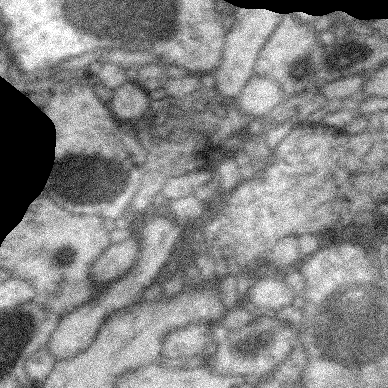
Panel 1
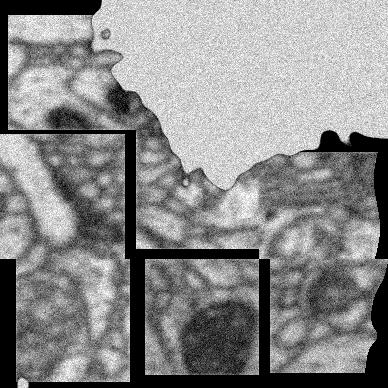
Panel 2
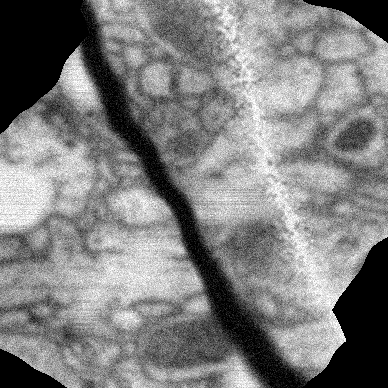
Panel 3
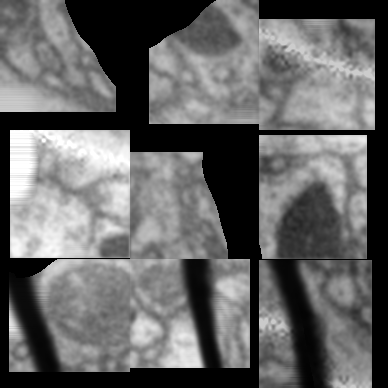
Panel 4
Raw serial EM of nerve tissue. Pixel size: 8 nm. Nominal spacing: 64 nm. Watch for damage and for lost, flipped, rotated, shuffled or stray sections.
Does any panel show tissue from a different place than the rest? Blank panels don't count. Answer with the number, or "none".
2

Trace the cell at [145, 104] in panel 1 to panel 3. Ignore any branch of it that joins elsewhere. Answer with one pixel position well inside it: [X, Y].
[158, 79]

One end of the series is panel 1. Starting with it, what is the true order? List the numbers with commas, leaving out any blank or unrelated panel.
1, 4, 3

